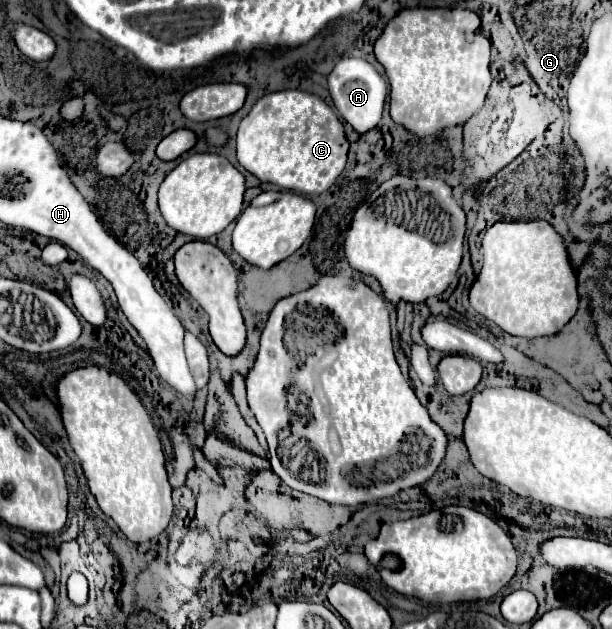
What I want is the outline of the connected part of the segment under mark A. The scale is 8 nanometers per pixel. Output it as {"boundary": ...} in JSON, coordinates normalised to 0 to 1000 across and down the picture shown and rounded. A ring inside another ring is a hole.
{"boundary":[[[562,91],[549,100],[542,116],[536,119],[536,141],[552,180],[585,208],[598,211],[611,205],[624,189],[627,157],[631,157],[631,129],[624,119],[595,94]]]}

